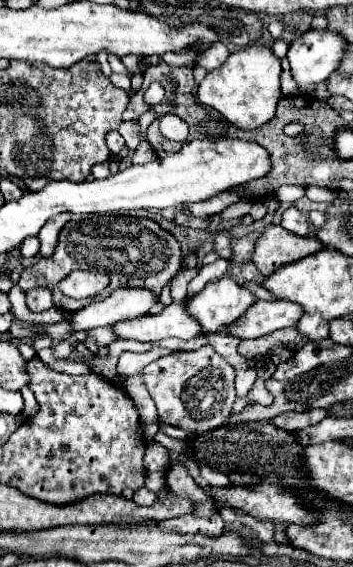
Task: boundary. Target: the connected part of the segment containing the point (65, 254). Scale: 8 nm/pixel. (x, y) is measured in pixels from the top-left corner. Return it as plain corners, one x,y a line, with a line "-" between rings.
127,215
69,221
69,225
59,233
55,255
51,259
41,257
35,265
27,267
19,277
19,287
23,291
31,291
41,287
41,283
49,283
47,287
55,289
55,285
71,271
87,269
109,275
111,283
107,293
117,287
145,287
159,295
163,285
179,271
181,257
179,241
157,221
147,217

